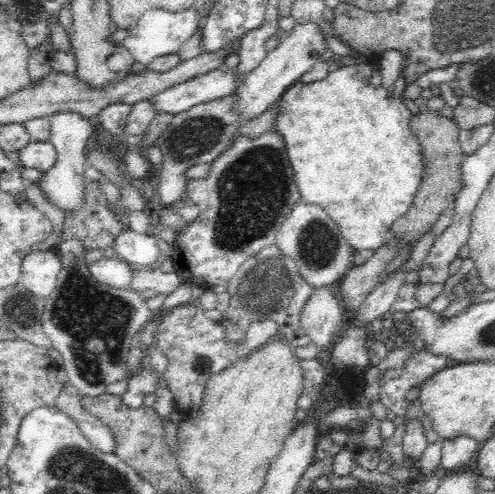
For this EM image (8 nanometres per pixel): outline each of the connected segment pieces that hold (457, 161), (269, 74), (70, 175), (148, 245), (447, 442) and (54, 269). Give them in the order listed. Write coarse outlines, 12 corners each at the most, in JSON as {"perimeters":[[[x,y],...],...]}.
{"perimeters":[[[422,108],[409,125],[426,168],[392,224],[404,248],[430,232],[461,188],[467,156],[453,117]],[[295,22],[235,90],[247,121],[276,105],[330,49]],[[48,116],[55,166],[39,182],[44,197],[74,218],[86,206],[84,147],[89,119]],[[128,229],[114,239],[115,256],[150,267],[160,256],[157,237]],[[466,435],[441,440],[445,474],[473,463],[479,442]],[[54,249],[22,258],[22,284],[46,299],[57,288],[60,259]]]}

